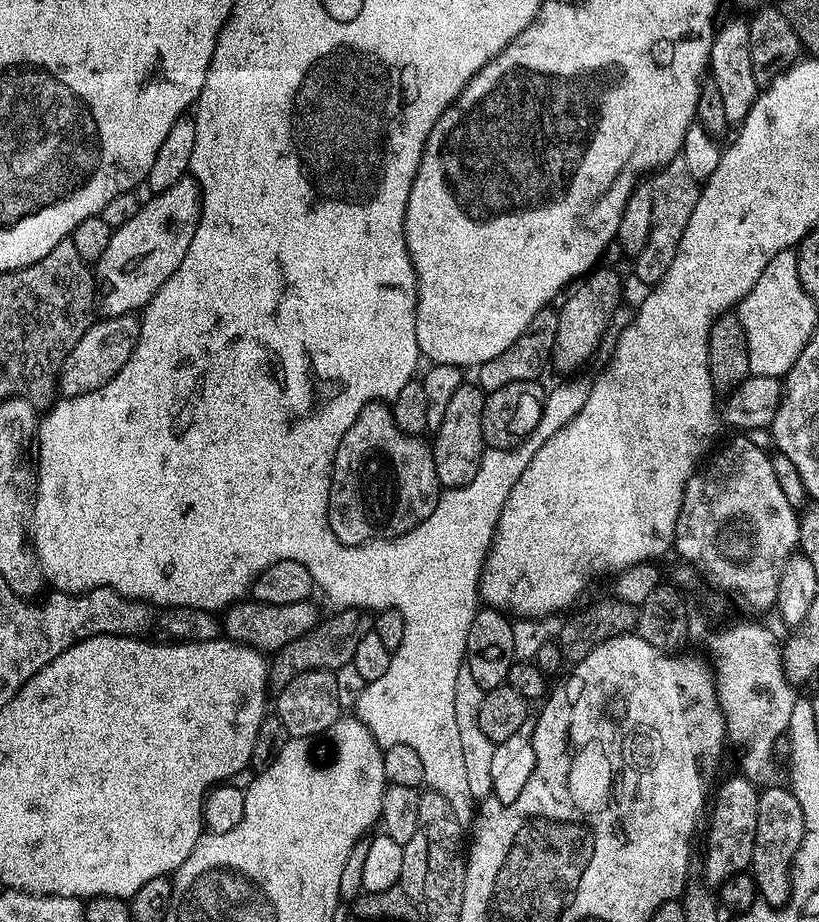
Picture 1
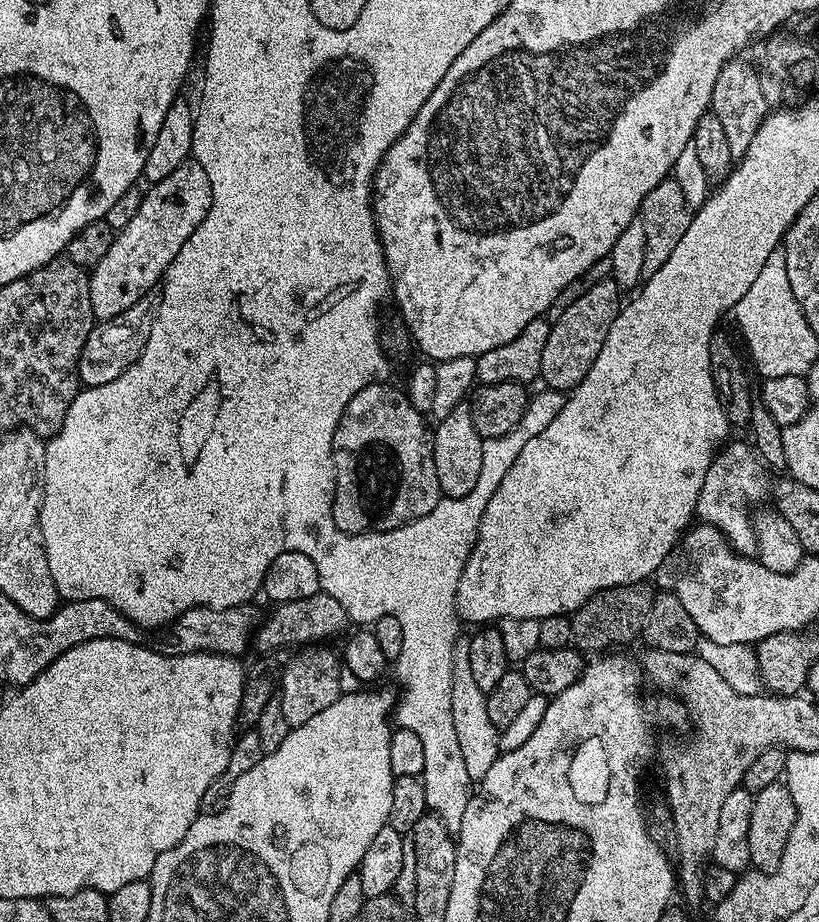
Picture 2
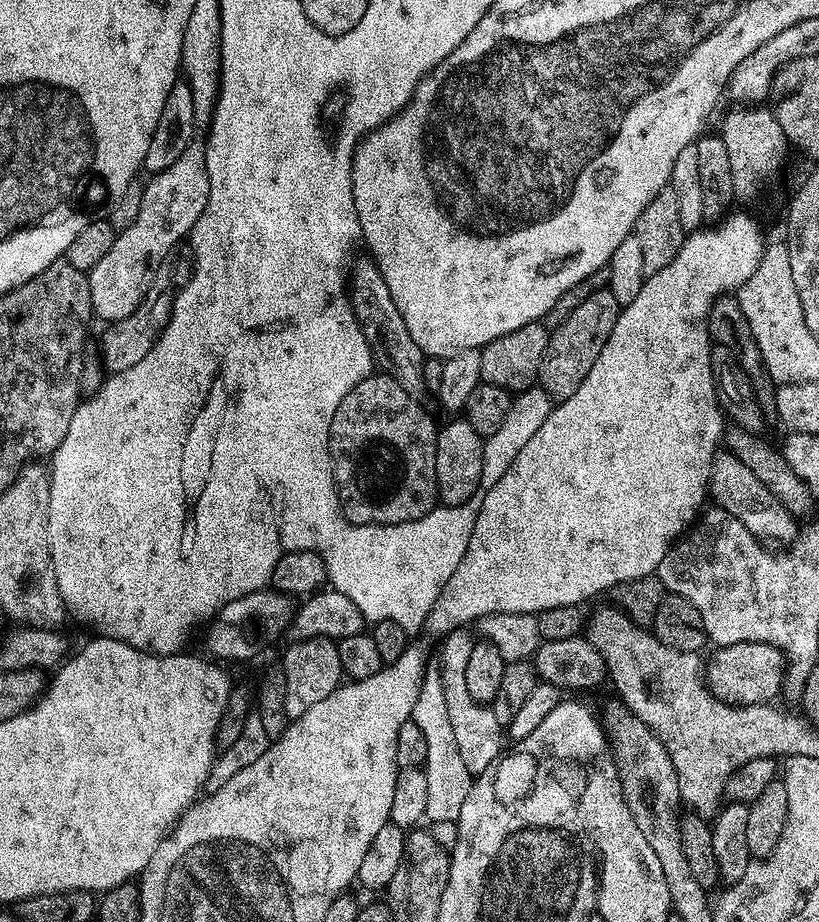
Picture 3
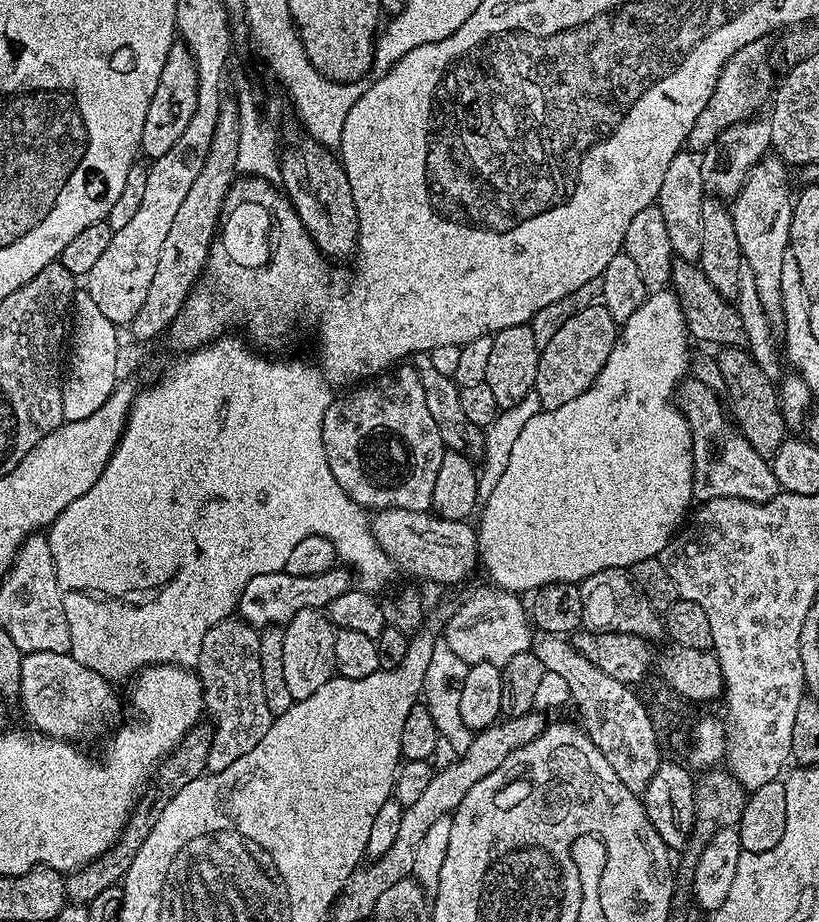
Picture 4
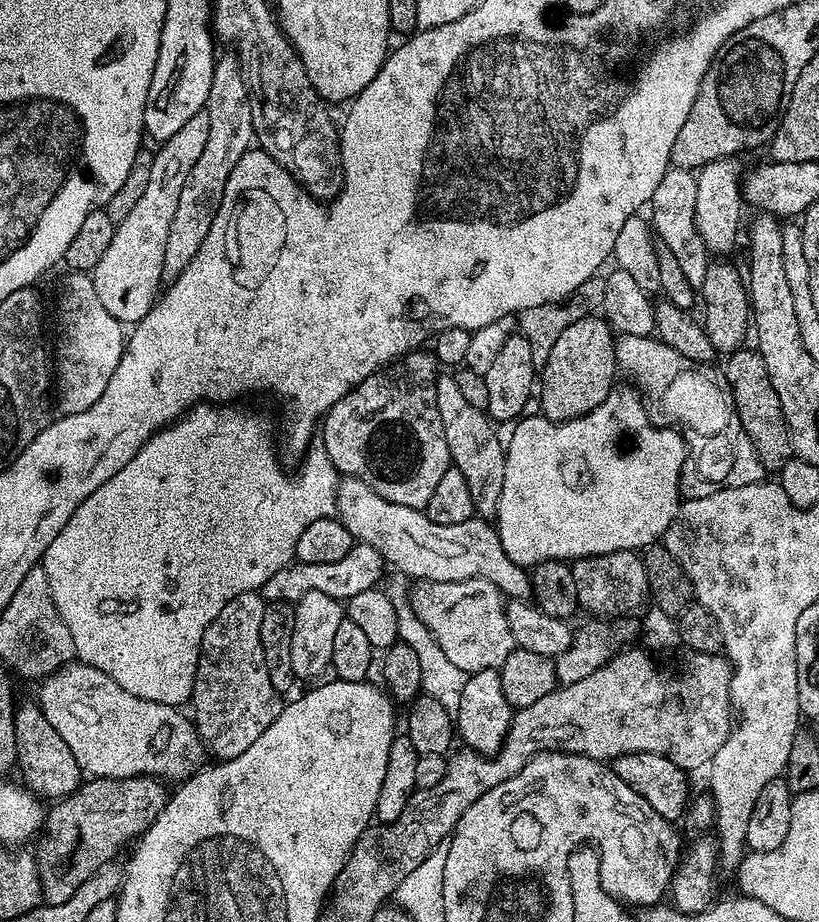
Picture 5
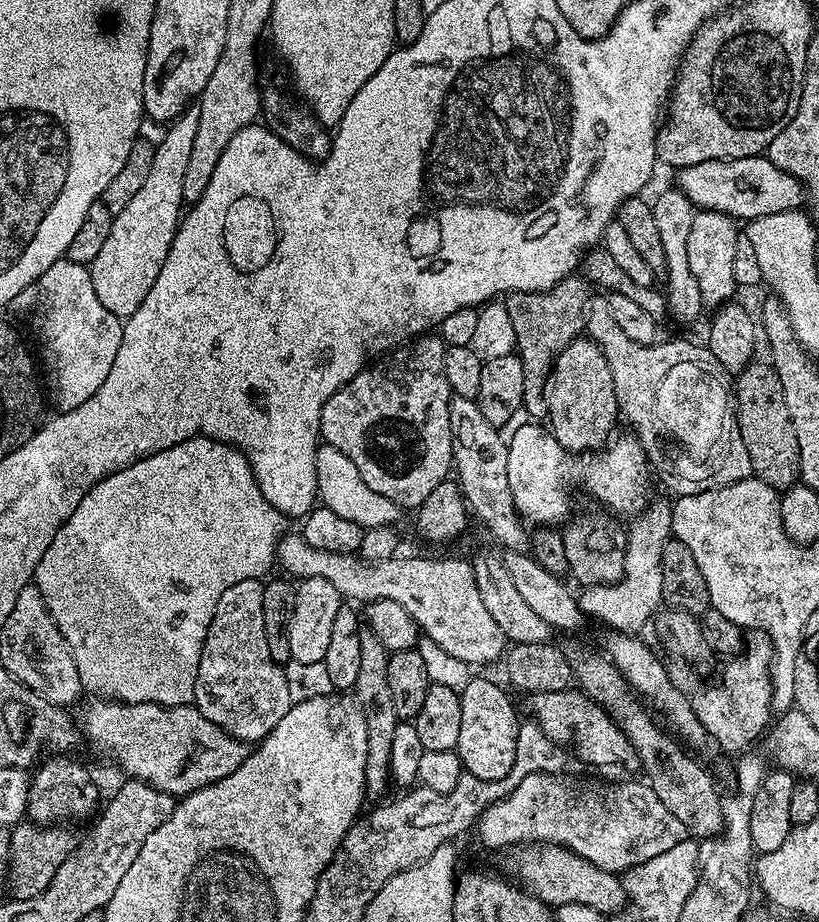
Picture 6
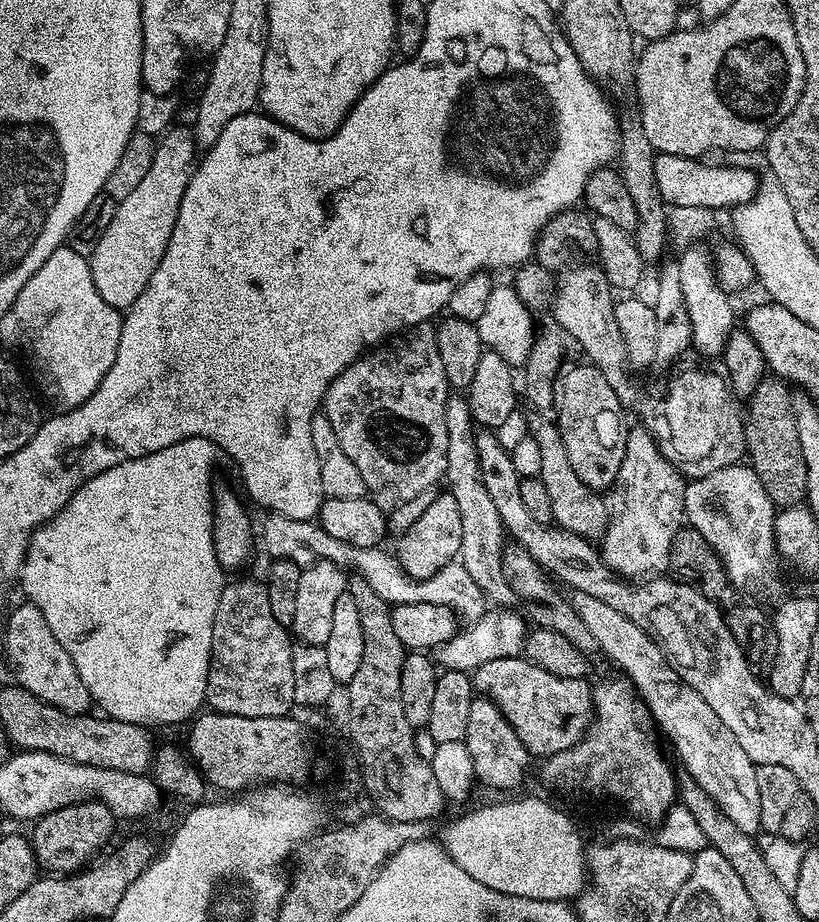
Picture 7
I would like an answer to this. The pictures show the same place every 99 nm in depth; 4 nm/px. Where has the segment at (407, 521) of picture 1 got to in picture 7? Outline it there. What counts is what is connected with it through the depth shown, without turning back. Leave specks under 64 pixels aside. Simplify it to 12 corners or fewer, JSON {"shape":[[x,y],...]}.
{"shape":[[431,323],[365,351],[322,411],[365,489],[445,479]]}

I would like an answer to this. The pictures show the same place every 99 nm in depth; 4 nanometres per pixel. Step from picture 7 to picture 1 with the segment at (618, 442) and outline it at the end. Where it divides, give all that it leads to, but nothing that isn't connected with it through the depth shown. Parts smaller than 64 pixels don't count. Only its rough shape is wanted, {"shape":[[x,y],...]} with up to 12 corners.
{"shape":[[597,267],[558,308],[550,361],[579,373],[622,304],[622,276]]}

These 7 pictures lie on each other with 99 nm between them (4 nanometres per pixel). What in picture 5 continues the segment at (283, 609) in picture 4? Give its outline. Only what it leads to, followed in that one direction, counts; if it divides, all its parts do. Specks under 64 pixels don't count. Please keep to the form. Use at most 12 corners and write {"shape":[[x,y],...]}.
{"shape":[[374,546],[338,562],[289,562],[264,581],[265,601],[330,594],[346,602],[385,579]]}

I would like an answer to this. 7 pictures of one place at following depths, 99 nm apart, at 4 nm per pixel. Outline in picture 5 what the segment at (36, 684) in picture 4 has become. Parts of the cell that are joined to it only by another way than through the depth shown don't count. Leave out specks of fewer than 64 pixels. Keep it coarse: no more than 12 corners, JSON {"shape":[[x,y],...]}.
{"shape":[[69,662],[39,681],[46,722],[89,777],[183,782],[193,721]]}

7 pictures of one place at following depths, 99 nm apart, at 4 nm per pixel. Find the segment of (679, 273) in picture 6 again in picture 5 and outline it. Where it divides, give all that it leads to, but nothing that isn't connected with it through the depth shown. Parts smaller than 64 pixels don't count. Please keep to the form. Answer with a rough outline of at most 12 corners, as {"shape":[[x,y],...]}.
{"shape":[[669,167],[650,224],[700,289],[710,253],[694,222],[696,172]]}

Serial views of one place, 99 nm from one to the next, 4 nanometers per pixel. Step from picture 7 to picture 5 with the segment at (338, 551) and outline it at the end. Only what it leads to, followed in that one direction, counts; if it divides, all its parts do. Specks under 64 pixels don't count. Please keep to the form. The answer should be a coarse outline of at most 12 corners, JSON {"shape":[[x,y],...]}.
{"shape":[[421,580],[418,618],[469,674],[517,648],[488,580]]}

